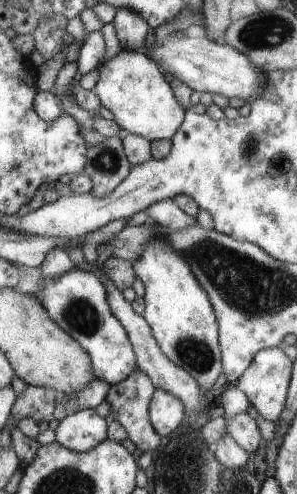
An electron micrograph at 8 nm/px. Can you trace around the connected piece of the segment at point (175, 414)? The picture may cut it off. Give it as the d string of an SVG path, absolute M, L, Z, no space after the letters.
M162 390L153 393L149 403L149 422L158 436L165 437L175 430L176 426L180 426L184 414L181 401L177 397Z

